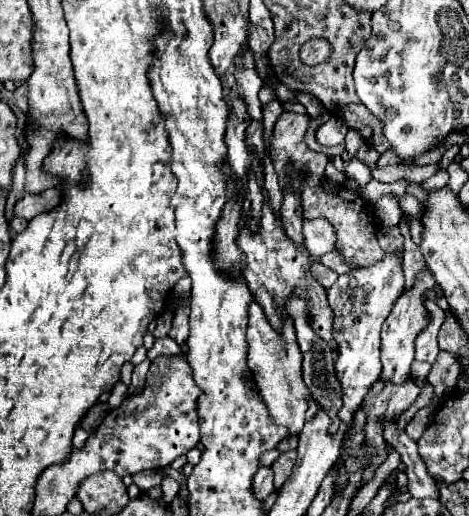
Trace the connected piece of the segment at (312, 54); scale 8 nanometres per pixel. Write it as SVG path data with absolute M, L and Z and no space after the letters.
M314 38L308 40L306 44L302 44L300 48L300 60L308 66L316 66L322 64L330 58L330 44L326 44L326 40L322 38Z

